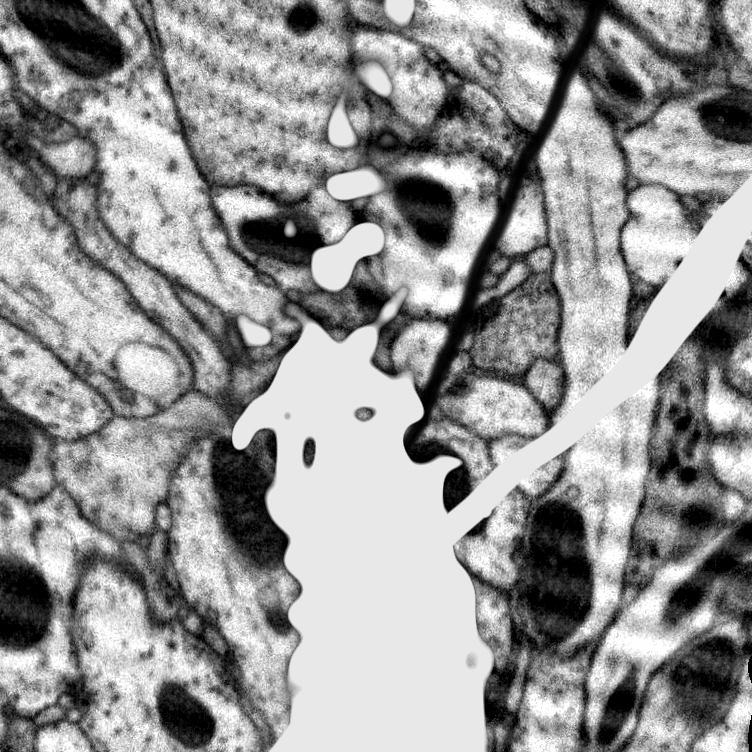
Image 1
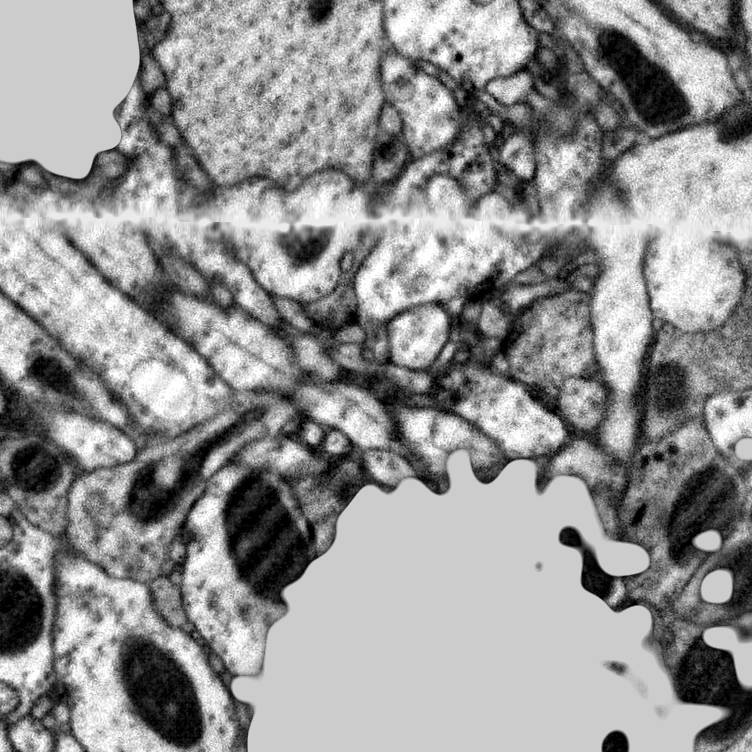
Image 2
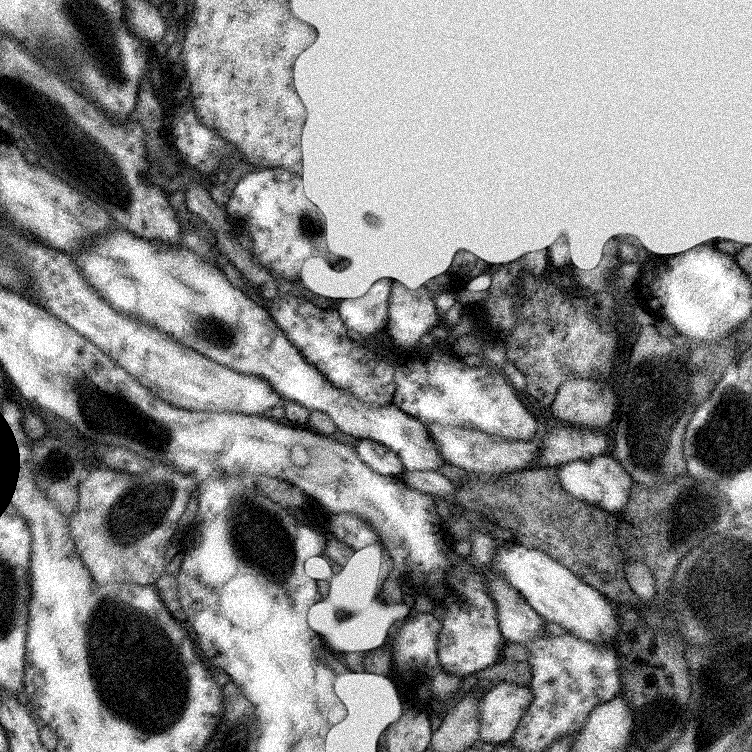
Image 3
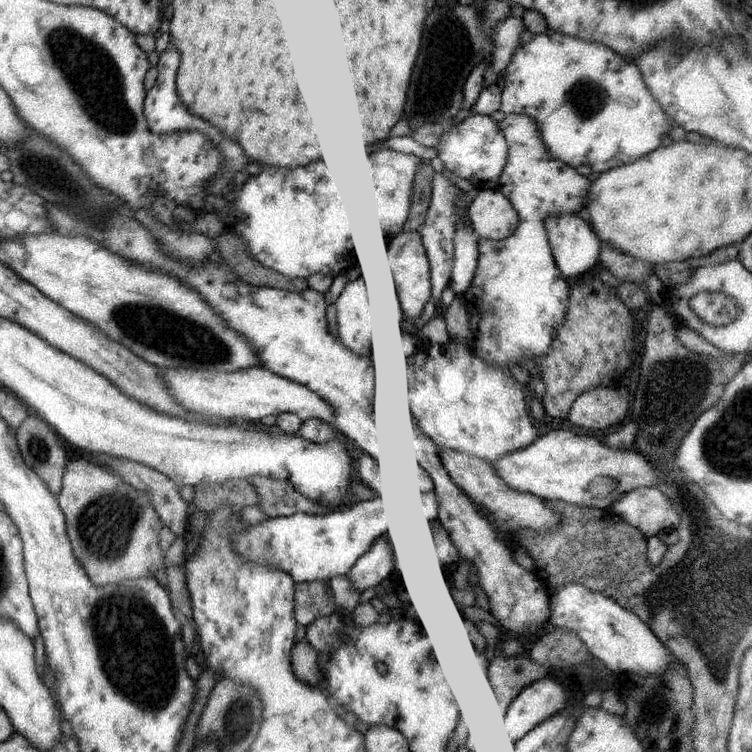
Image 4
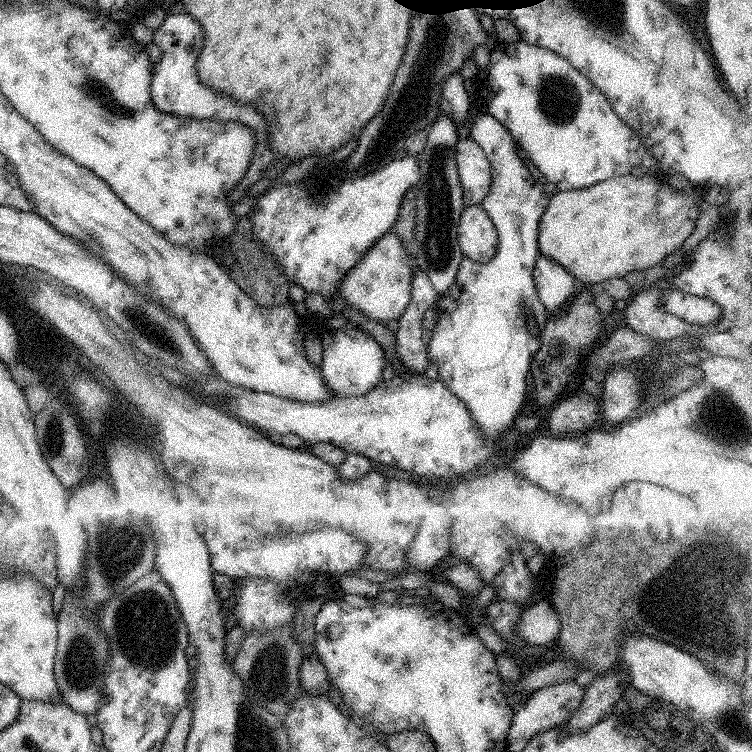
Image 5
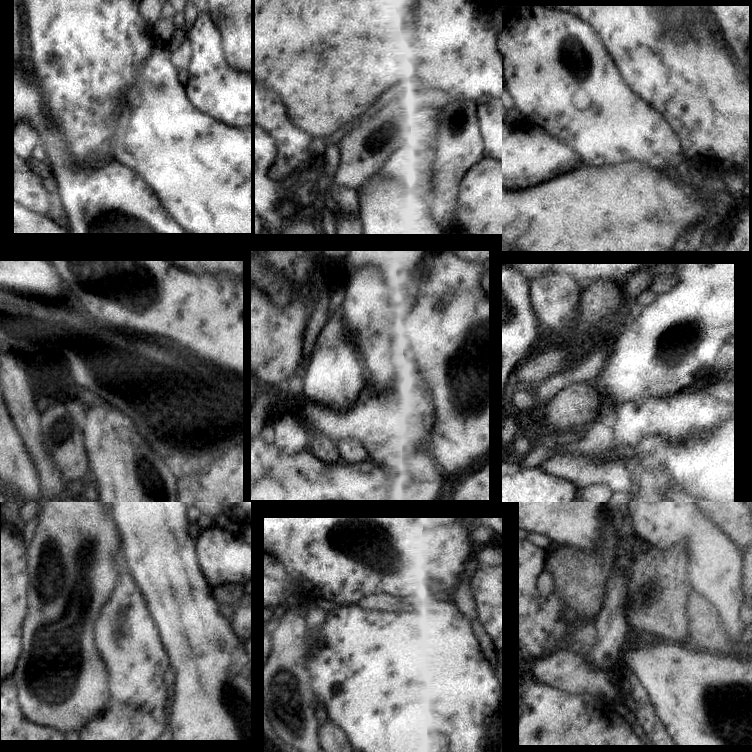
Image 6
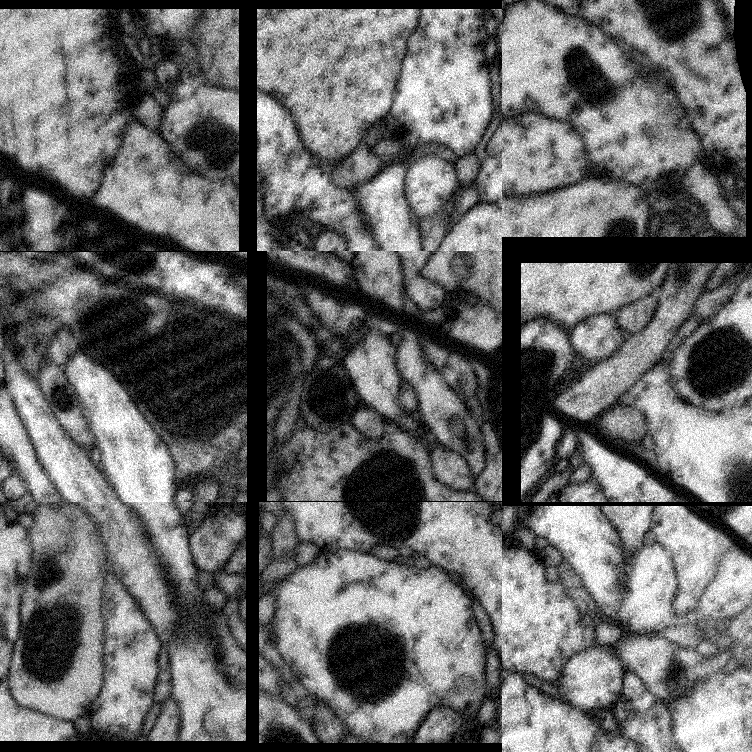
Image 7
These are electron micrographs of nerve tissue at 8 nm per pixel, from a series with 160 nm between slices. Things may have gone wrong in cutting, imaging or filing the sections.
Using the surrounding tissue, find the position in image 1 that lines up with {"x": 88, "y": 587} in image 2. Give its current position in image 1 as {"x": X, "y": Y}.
{"x": 85, "y": 554}

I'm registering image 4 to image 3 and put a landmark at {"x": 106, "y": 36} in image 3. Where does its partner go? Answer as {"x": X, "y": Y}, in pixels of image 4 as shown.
{"x": 97, "y": 73}

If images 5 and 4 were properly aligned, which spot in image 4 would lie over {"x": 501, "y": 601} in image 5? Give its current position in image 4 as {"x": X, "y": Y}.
{"x": 499, "y": 594}

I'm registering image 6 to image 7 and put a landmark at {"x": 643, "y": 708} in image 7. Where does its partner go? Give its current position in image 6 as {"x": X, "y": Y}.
{"x": 642, "y": 700}

